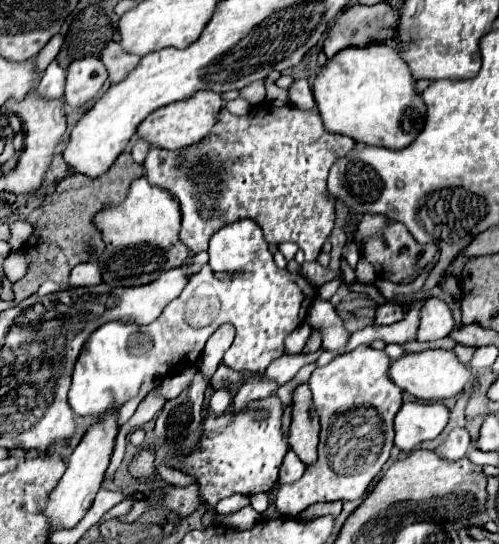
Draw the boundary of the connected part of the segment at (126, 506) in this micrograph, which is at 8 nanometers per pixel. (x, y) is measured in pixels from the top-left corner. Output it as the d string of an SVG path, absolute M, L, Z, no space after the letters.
M126 499L118 503L102 517L101 519L102 522L100 523L103 523L103 521L106 521L106 520L110 520L110 519L125 515L126 513L128 513L128 511L130 511L133 503L134 503L134 499Z

